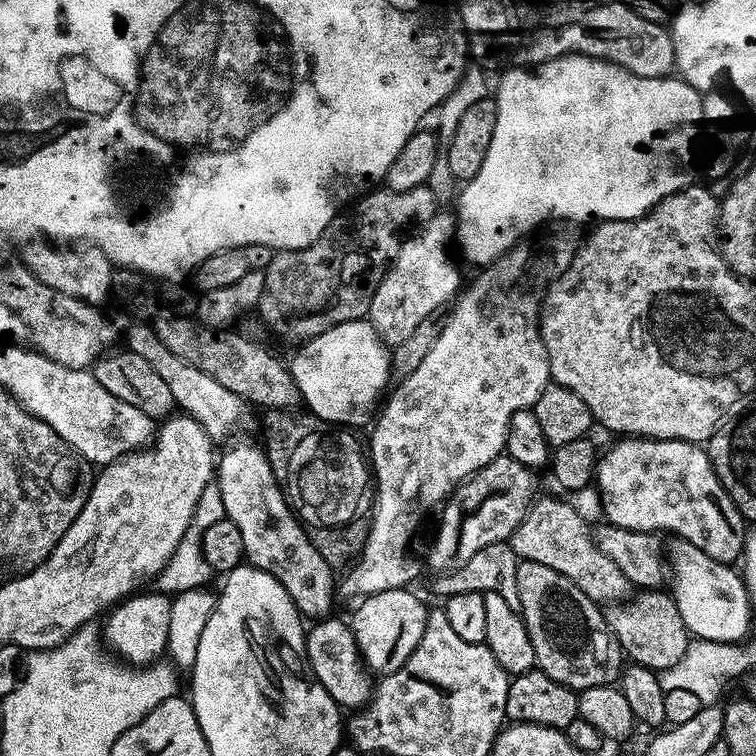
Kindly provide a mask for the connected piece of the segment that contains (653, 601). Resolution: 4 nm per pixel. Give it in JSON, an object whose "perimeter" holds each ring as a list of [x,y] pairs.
{"perimeter":[[[640,590],[631,598],[603,609],[608,629],[616,635],[625,657],[633,665],[663,670],[674,666],[682,654],[686,654],[690,643],[688,627],[678,614],[678,606],[671,595],[664,590]]]}

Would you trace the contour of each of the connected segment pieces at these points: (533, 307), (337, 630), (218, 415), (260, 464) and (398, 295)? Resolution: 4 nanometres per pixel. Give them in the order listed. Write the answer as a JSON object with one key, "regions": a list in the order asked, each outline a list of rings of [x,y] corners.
{"regions":[[[[560,232],[557,236],[548,236],[537,244],[531,244],[517,247],[496,263],[487,265],[481,271],[484,273],[459,293],[458,299],[451,305],[453,308],[448,321],[439,325],[434,342],[426,358],[422,358],[418,370],[399,381],[392,397],[383,401],[370,428],[374,499],[368,535],[358,554],[356,566],[341,582],[339,579],[339,595],[341,592],[346,598],[363,598],[382,590],[411,585],[416,574],[407,570],[408,562],[402,552],[412,531],[420,524],[419,512],[448,500],[457,485],[501,455],[505,451],[510,418],[514,418],[519,408],[532,408],[544,387],[550,383],[548,355],[540,333],[540,307],[550,285],[570,266],[581,241],[575,240],[568,232]]],[[[324,618],[307,629],[306,651],[308,663],[316,681],[327,690],[330,698],[344,710],[359,710],[372,698],[374,680],[364,661],[360,659],[360,651],[354,642],[354,634],[347,623],[333,618]]],[[[151,323],[130,325],[126,348],[134,354],[142,354],[142,358],[146,358],[150,366],[154,366],[154,371],[162,377],[162,382],[170,386],[170,394],[174,398],[176,408],[183,415],[194,418],[198,426],[206,430],[206,434],[213,442],[220,442],[224,439],[227,441],[233,435],[231,432],[235,430],[236,424],[243,422],[244,408],[246,409],[244,399],[234,394],[234,390],[226,390],[222,382],[214,382],[210,374],[198,370],[198,366],[191,364],[184,356],[174,354],[174,350],[170,350],[170,346],[166,346],[166,342],[158,338],[155,327]]],[[[235,440],[227,445],[229,448],[221,456],[219,453],[214,483],[222,494],[225,517],[232,520],[234,526],[238,526],[238,534],[242,534],[247,563],[278,578],[278,582],[286,586],[286,594],[290,594],[301,617],[327,617],[331,613],[328,611],[332,608],[332,592],[334,596],[334,568],[311,545],[303,523],[286,499],[281,481],[280,484],[276,481],[277,473],[270,466],[263,447],[248,440]]],[[[444,210],[437,211],[436,215],[429,218],[417,232],[420,232],[417,236],[412,234],[405,239],[404,245],[400,247],[387,272],[380,279],[368,307],[367,319],[388,346],[395,346],[410,338],[410,333],[417,328],[418,322],[436,314],[432,312],[438,311],[444,303],[447,305],[462,288],[460,272],[452,261],[456,235],[455,219],[449,213],[447,216]]]]}

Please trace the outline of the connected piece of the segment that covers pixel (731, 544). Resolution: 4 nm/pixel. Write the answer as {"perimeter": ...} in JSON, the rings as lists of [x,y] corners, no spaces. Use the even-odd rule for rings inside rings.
{"perimeter":[[[624,436],[599,453],[594,488],[600,491],[603,519],[609,524],[665,534],[690,542],[720,564],[735,565],[744,554],[746,521],[714,474],[707,451],[689,440],[650,440]]]}

